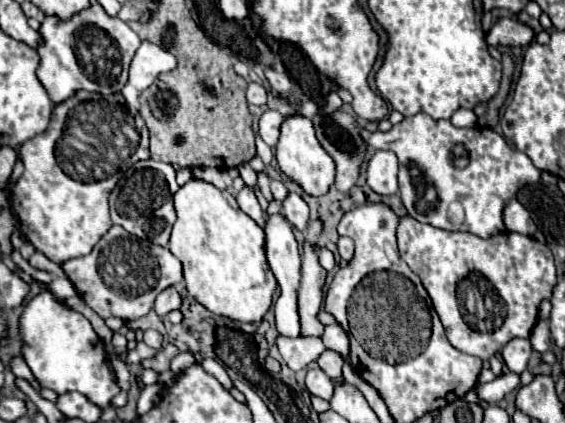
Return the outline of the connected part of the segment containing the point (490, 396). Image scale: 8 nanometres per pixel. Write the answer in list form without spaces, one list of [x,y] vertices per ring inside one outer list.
[[[505,371],[501,377],[497,377],[495,381],[491,383],[477,383],[477,387],[473,389],[475,395],[481,399],[481,401],[487,401],[487,403],[497,403],[501,401],[509,391],[517,389],[519,387],[519,375],[517,373],[511,373],[511,371]]]

